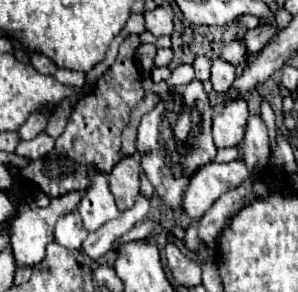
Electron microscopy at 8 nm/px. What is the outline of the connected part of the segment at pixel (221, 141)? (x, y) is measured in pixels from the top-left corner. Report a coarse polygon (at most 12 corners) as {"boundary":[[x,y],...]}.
{"boundary":[[246,100],[212,118],[216,148],[238,146],[248,120]]}

